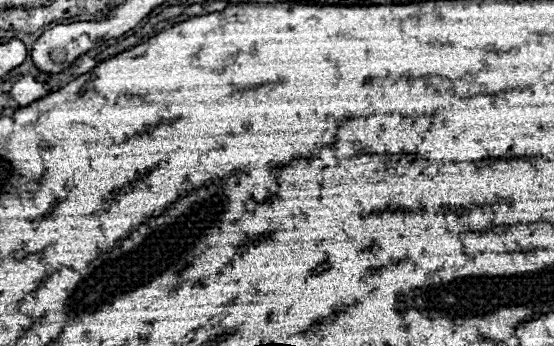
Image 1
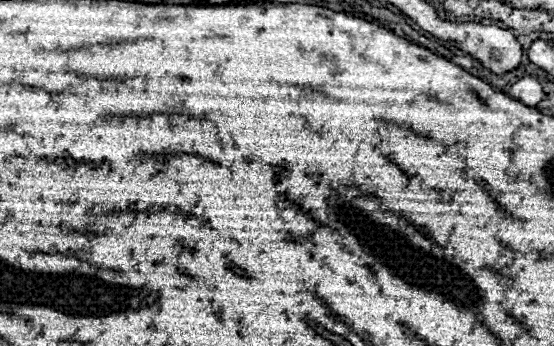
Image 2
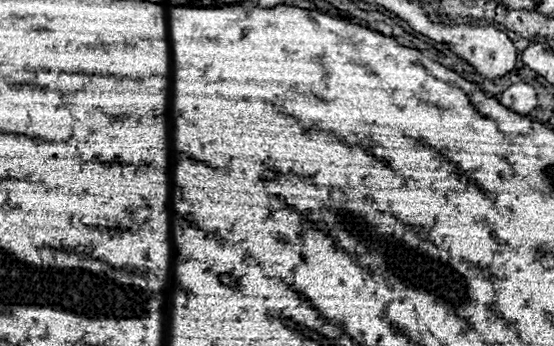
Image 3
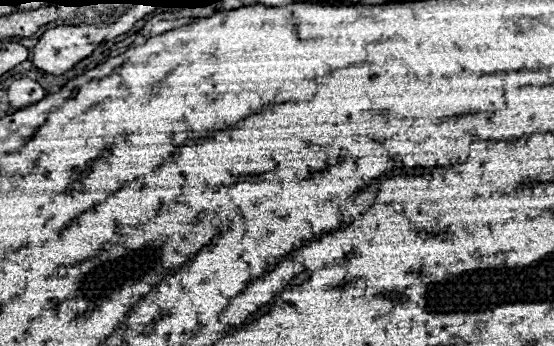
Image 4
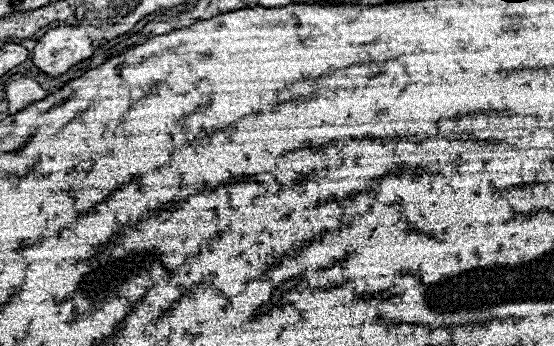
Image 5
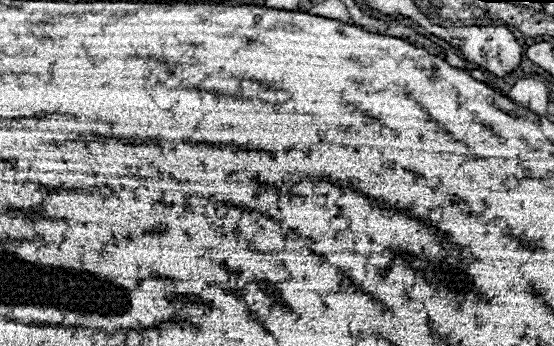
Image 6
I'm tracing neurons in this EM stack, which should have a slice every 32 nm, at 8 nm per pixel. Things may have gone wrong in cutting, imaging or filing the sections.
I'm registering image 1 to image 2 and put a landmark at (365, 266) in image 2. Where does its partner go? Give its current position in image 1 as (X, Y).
(188, 266)

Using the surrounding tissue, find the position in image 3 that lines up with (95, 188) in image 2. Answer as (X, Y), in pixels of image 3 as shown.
(106, 184)

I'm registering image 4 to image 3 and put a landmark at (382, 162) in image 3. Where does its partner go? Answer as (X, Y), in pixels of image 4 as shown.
(165, 159)

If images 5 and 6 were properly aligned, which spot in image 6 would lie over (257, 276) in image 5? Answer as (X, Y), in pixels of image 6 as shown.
(295, 275)

